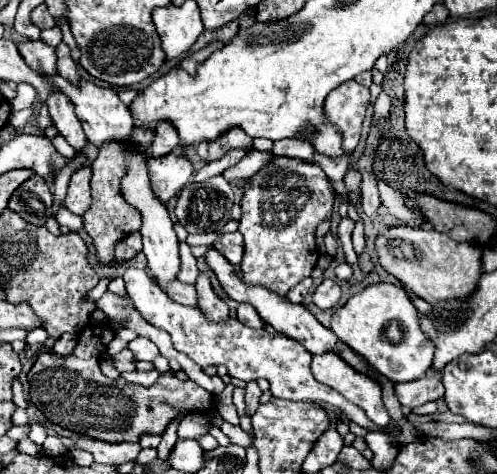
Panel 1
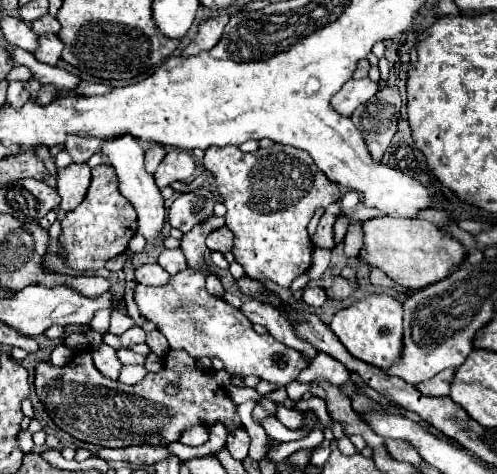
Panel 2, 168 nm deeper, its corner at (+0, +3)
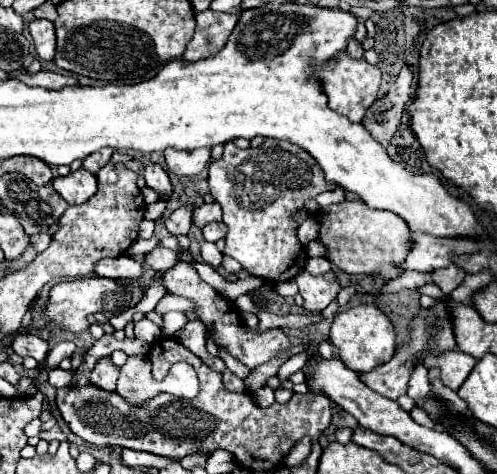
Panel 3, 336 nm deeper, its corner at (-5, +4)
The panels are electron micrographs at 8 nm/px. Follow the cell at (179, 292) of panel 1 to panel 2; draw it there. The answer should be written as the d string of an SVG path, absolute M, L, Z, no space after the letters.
M145 264L135 268L135 280L147 286L165 286L171 280L171 274L165 272L159 264Z

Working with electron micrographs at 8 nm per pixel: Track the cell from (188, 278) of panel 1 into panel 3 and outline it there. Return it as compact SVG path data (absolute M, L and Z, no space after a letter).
M156 247L156 249L152 249L150 253L144 255L144 263L148 267L152 267L154 271L162 271L164 273L166 269L170 269L176 263L176 251Z

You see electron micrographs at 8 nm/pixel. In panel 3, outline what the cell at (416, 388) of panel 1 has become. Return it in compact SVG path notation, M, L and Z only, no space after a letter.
M448 351L438 357L428 357L428 361L424 361L424 365L438 365L442 383L456 391L466 381L466 377L470 375L470 371L474 369L476 363L478 363L478 359L474 359L462 351Z

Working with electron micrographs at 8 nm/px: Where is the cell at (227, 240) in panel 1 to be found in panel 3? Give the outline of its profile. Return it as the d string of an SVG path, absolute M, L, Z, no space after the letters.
M206 223L202 227L202 235L206 241L218 241L222 237L226 237L226 225L224 223Z

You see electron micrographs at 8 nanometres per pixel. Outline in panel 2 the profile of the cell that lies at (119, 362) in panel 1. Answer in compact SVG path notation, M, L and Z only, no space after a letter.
M101 344L101 346L93 348L93 360L95 360L97 370L99 370L103 376L107 376L107 378L111 378L111 380L117 380L119 370L121 370L123 364L121 364L121 360L117 358L117 350L115 350L115 348L111 348L111 346L107 346L107 344Z

